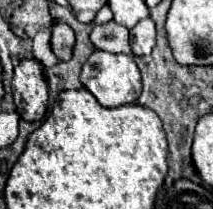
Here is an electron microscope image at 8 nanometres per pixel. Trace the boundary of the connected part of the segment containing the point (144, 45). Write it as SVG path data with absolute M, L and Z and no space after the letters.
M151 18L141 20L131 30L131 48L135 56L147 56L155 46L155 22Z

